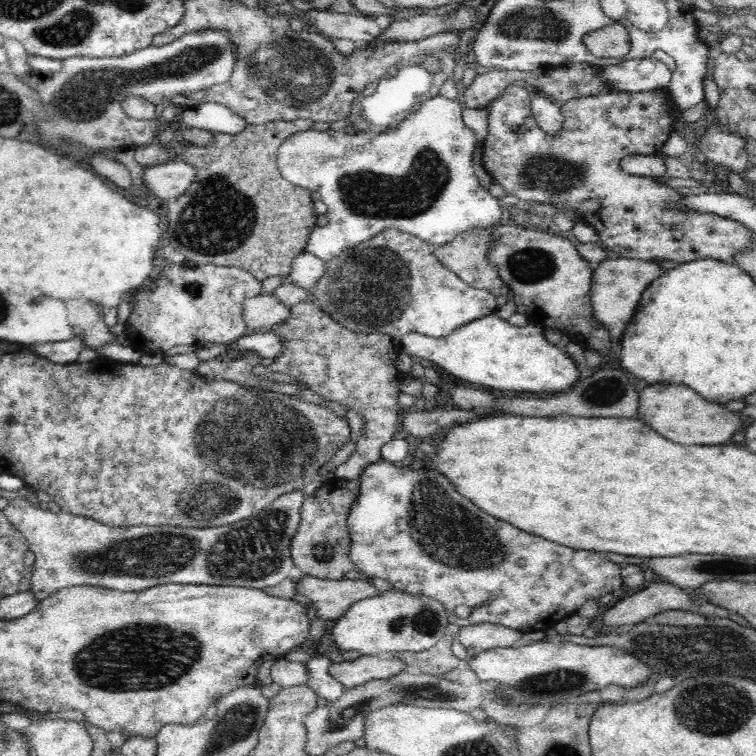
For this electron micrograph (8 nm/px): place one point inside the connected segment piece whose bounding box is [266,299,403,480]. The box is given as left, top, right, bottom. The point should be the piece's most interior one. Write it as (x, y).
(359, 371)

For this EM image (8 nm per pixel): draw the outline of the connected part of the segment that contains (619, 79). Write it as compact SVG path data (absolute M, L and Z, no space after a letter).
M654 57L646 59L622 59L618 64L602 68L605 82L609 82L616 91L648 92L662 90L666 92L673 77L673 71Z

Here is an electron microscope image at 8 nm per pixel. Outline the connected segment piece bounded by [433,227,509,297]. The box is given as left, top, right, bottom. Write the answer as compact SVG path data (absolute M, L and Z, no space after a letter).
M476 227L471 231L463 232L453 241L434 247L433 254L437 260L451 272L454 272L465 284L476 289L488 290L495 297L509 296L507 287L497 274L497 269L488 261L488 242L490 242L489 228Z

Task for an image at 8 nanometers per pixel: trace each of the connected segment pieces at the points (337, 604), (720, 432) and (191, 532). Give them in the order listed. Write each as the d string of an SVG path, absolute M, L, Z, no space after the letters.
M307 575L297 584L297 593L311 600L310 606L320 618L337 620L359 600L378 596L382 592L366 577L332 580Z
M654 384L638 392L638 414L635 418L642 420L654 431L672 442L687 445L722 445L730 443L730 438L736 430L744 431L748 421L734 411L730 411L722 404L706 402L696 392L684 386L664 386Z
M302 489L294 490L284 493L279 496L272 504L269 504L260 513L249 516L248 518L239 520L231 525L224 526L208 526L209 528L183 528L180 526L168 526L168 525L158 525L158 526L148 526L148 525L128 525L122 527L116 527L109 524L102 524L92 518L85 516L76 516L71 512L66 512L64 510L60 511L58 514L49 511L45 506L37 506L36 504L30 503L28 499L16 498L10 499L7 507L3 510L10 524L17 528L17 530L25 537L29 544L29 550L35 554L35 565L31 568L32 576L29 580L29 590L35 594L36 598L39 600L44 600L50 595L55 595L66 587L98 587L104 586L106 588L113 588L116 590L124 590L124 592L134 592L140 590L146 590L146 588L152 588L154 586L162 584L170 584L176 582L182 582L182 584L216 584L216 585L228 585L228 586L244 586L244 587L254 587L254 588L264 588L276 586L280 584L283 580L290 578L292 576L292 568L295 564L291 555L291 540L296 536L298 528L300 528L301 521L301 506L304 502L305 495L302 493Z

